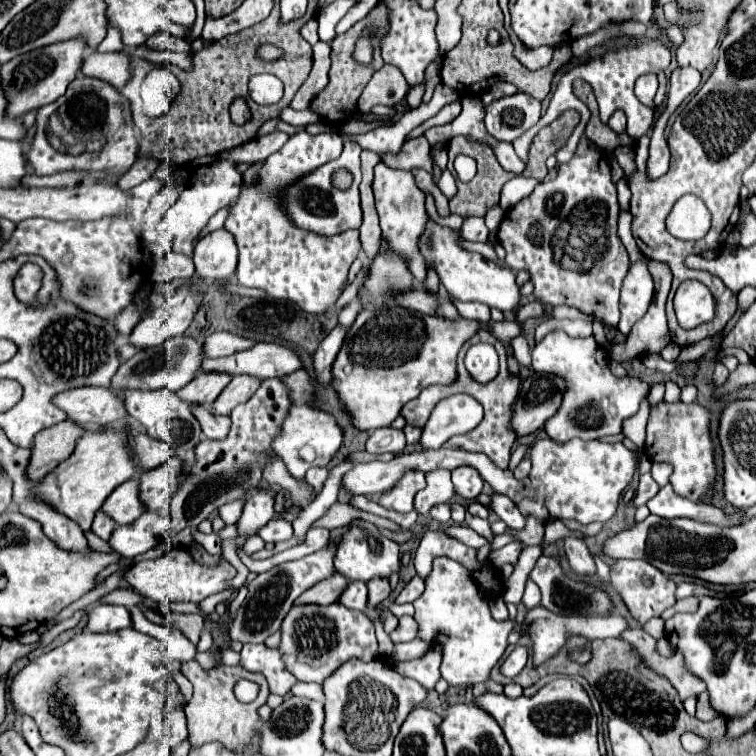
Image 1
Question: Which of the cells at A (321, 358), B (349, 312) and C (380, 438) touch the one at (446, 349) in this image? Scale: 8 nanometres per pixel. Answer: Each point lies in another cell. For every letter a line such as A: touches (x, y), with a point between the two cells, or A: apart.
A: touches (335, 356)
B: touches (355, 318)
C: touches (379, 427)

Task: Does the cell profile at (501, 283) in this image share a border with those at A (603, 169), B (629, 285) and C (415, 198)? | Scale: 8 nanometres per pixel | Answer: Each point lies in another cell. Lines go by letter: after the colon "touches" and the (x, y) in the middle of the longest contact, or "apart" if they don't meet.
A: touches (509, 267)
B: apart
C: touches (418, 244)

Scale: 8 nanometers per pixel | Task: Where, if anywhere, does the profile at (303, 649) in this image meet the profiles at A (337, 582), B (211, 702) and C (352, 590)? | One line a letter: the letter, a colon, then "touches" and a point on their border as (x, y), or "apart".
A: touches (315, 604)
B: apart
C: touches (349, 608)

